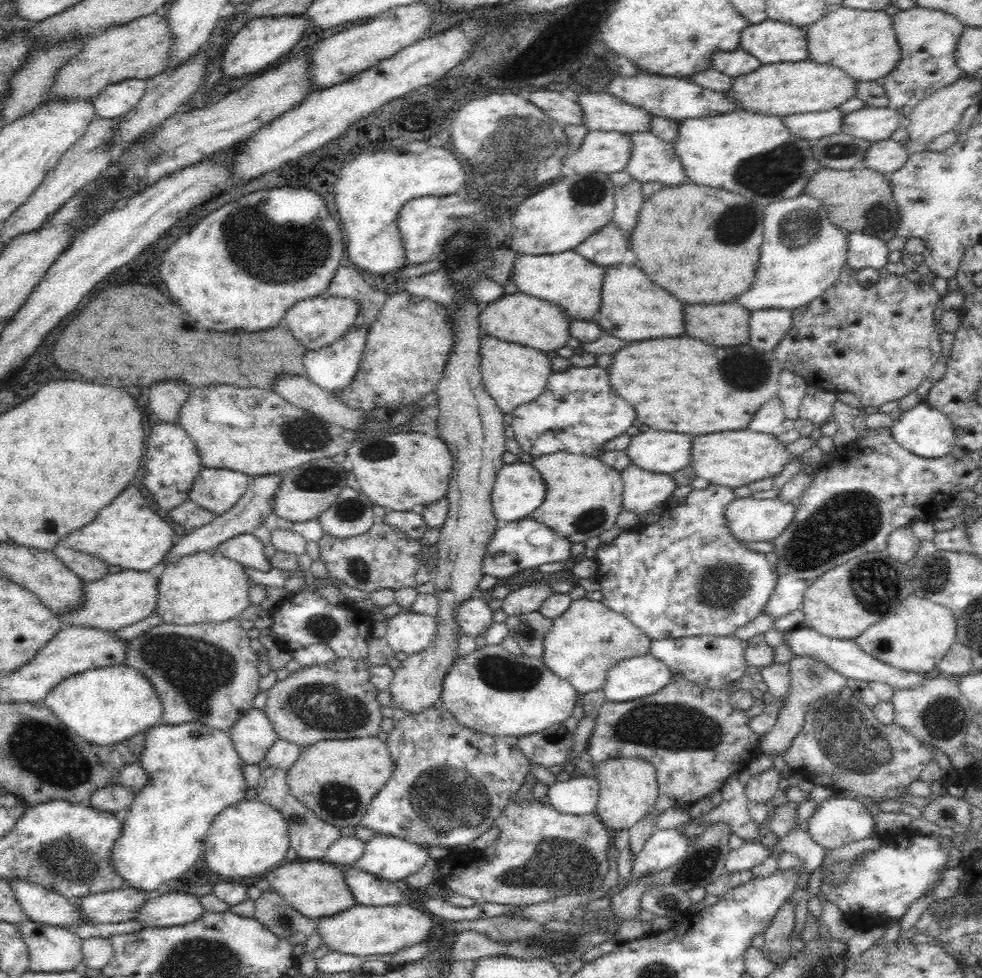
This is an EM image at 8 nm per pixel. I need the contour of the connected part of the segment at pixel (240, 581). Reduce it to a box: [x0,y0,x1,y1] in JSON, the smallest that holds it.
[156,548,252,625]

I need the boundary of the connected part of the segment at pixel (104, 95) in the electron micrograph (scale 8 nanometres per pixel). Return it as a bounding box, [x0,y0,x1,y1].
[94,79,145,119]

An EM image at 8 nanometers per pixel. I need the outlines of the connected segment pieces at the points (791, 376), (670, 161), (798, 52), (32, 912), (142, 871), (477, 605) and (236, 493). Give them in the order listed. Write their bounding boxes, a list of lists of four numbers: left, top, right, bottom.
[[777,370,810,420],[626,132,690,187],[739,18,808,64],[8,879,87,928],[111,721,248,892],[456,595,494,639],[189,467,250,516]]

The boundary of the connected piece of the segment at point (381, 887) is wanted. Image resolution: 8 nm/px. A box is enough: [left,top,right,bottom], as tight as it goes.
[344,866,407,906]

